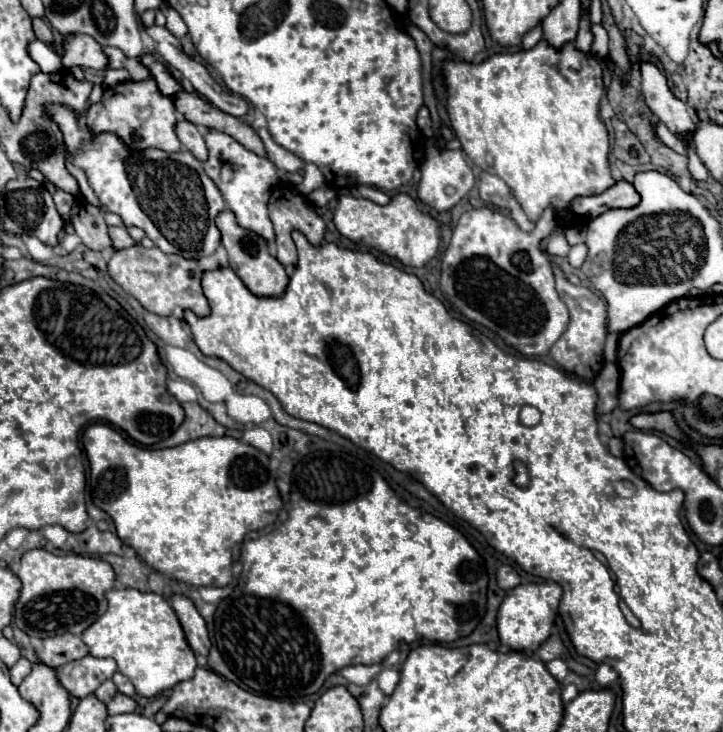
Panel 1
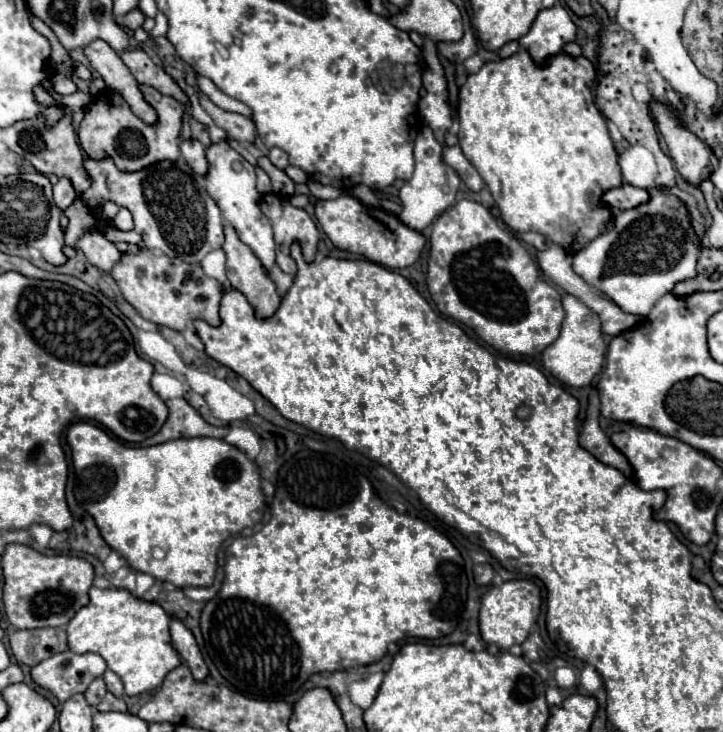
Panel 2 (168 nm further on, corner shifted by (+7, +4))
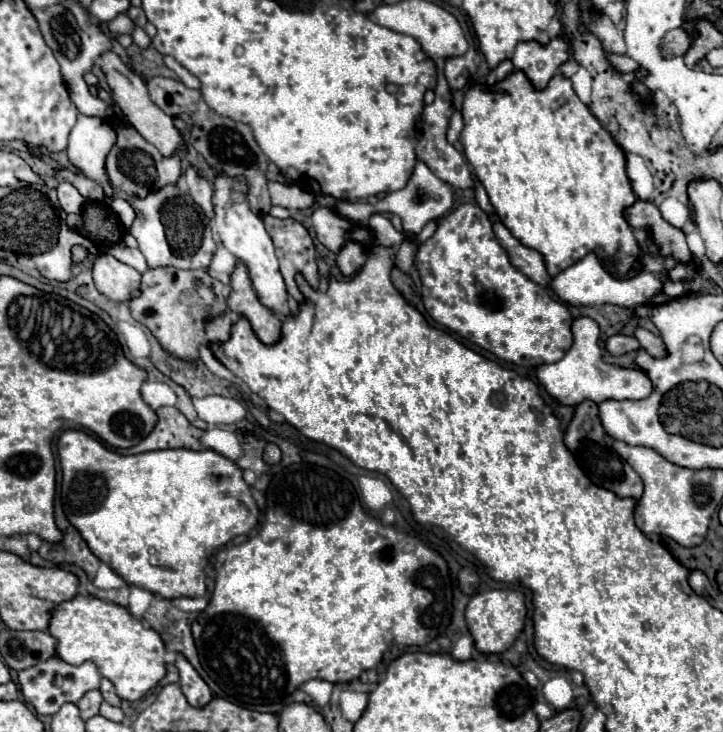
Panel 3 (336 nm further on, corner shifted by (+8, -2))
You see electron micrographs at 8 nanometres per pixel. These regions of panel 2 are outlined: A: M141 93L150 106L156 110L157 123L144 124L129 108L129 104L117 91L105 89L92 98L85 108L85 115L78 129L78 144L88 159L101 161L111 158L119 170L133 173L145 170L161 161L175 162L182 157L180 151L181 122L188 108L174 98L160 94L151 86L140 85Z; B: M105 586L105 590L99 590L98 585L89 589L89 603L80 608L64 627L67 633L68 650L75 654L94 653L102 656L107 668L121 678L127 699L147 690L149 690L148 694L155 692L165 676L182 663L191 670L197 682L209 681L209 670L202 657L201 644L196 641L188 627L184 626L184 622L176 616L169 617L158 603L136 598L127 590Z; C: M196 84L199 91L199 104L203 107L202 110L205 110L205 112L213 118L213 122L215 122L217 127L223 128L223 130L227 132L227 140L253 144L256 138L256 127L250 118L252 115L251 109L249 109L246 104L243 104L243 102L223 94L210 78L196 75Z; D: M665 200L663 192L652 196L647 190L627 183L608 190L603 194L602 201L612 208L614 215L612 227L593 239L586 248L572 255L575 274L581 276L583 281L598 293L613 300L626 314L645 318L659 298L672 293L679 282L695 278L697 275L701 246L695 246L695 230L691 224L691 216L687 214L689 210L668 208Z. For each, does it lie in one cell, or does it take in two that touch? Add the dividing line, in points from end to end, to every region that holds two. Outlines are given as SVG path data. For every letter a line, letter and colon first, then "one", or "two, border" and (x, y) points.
A: one
B: two, border (171, 618), (169, 620), (170, 643), (182, 662)
C: two, border (199, 91), (224, 109), (242, 113), (249, 117)
D: two, border (651, 195), (648, 200), (636, 207), (613, 212)

